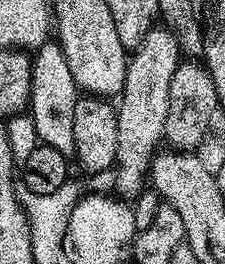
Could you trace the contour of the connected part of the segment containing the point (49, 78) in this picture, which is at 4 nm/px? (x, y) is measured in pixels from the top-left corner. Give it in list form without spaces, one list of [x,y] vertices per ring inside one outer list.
[[[46,40],[41,47],[36,48],[32,58],[32,93],[30,95],[29,112],[31,111],[31,121],[38,139],[44,146],[59,149],[65,158],[74,158],[77,154],[75,149],[74,135],[74,115],[75,105],[79,98],[79,90],[73,79],[67,59],[62,51],[62,47],[57,41]]]

